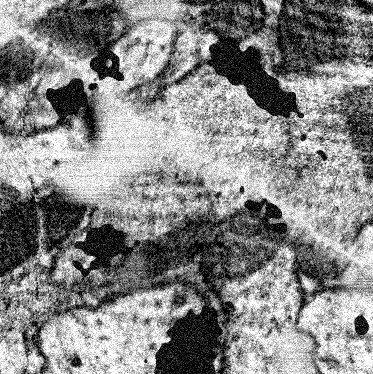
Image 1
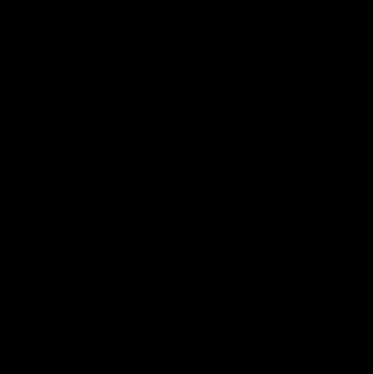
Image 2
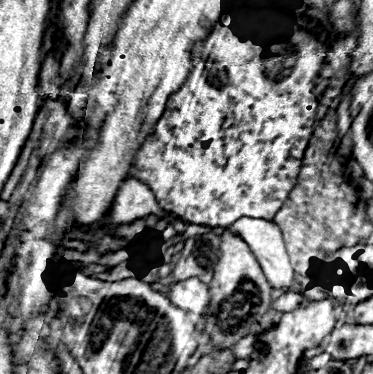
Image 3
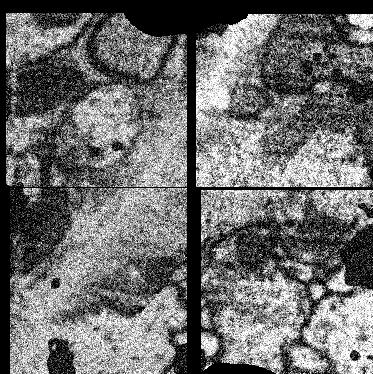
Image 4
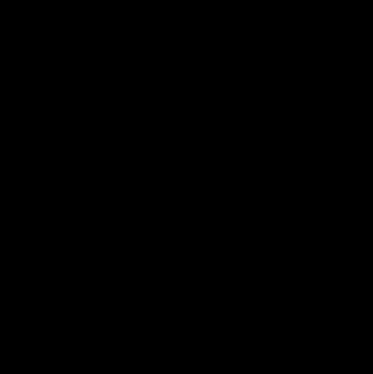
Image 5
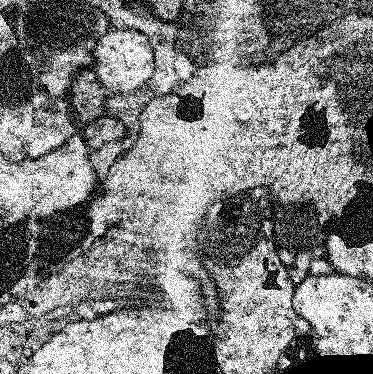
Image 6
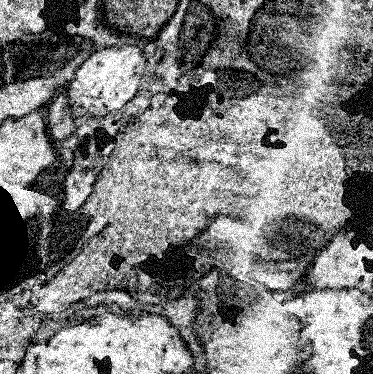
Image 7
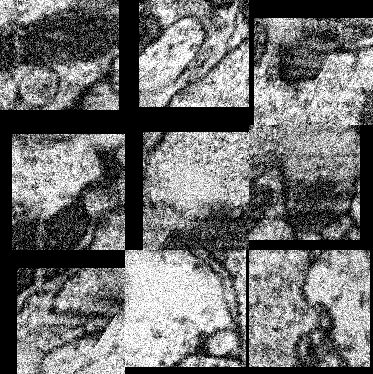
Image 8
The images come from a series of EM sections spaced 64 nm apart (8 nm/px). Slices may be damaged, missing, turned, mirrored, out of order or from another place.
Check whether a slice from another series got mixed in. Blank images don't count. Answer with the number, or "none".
3

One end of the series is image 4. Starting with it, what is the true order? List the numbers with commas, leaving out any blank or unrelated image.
4, 7, 6, 1, 8

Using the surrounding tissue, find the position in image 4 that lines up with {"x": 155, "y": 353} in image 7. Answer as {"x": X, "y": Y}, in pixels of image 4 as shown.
{"x": 168, "y": 312}

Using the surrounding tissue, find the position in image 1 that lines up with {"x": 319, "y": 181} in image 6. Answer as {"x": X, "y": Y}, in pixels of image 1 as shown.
{"x": 328, "y": 206}

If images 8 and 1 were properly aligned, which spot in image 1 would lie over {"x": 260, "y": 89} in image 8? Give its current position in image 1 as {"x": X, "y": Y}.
{"x": 267, "y": 54}

